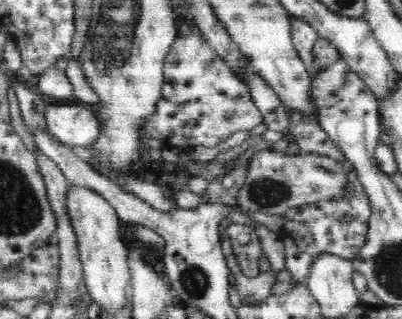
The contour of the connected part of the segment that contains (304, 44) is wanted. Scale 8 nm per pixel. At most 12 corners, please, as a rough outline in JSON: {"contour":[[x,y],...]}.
{"contour":[[292,18],[292,42],[311,79],[321,72],[313,57],[318,40],[307,22]]}

